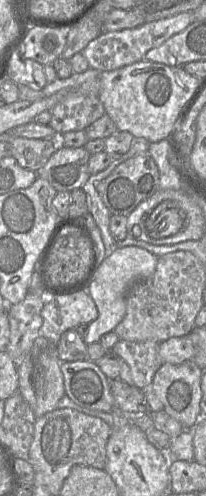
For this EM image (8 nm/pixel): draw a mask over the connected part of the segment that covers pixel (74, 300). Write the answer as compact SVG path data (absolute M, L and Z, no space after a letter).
M83 290L72 294L46 298L46 303L41 310L41 317L42 325L39 329L39 336L43 336L53 344L56 352L56 344L60 336L69 329L77 328L81 324L90 324L96 320L98 310L87 290Z

